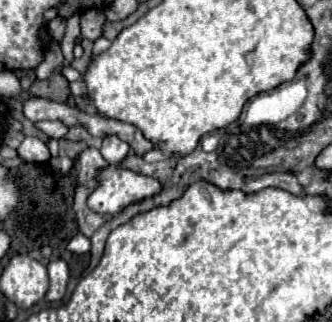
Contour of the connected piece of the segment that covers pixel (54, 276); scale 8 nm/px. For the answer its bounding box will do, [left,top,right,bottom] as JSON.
[47,259,69,301]

